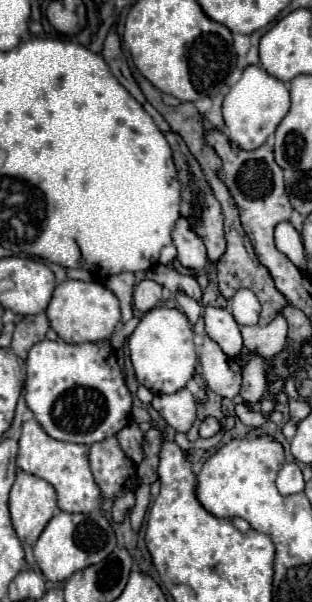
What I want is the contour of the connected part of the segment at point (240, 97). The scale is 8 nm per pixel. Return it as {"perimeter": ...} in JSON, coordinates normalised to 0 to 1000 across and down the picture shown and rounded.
{"perimeter":[[[795,110],[776,130],[737,146],[718,163],[718,206],[731,216],[731,229],[763,239],[776,249],[833,246],[865,223],[878,223],[885,209],[904,203],[929,179],[929,156],[904,133],[865,126],[833,110]]]}

